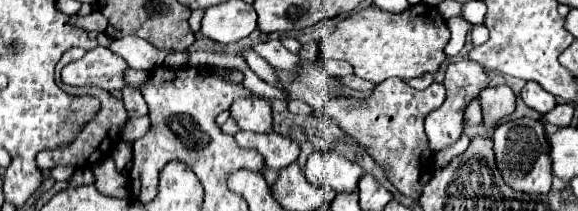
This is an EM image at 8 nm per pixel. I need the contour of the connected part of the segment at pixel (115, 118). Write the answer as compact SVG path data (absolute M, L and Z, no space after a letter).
M57 78L57 84L61 86L61 90L65 94L71 94L71 96L95 96L99 100L99 112L85 124L85 128L75 136L75 140L71 140L71 144L65 144L61 148L53 148L53 150L41 150L37 154L37 166L41 170L47 170L47 168L53 168L53 166L75 166L75 168L87 168L91 164L97 164L105 158L109 158L109 154L113 152L113 146L119 144L121 140L121 128L125 126L125 122L129 120L127 116L127 110L125 110L125 104L121 98L115 98L111 92L107 90L101 90L101 88L79 88L79 86L69 86L65 82L61 82L61 78Z

